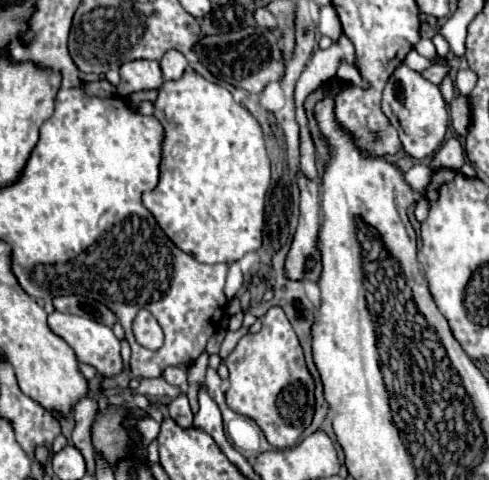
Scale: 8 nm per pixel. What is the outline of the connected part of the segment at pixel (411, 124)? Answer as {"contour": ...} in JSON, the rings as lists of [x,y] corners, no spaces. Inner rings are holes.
{"contour":[[[400,64],[386,82],[386,88],[382,92],[382,112],[398,130],[404,152],[416,160],[434,154],[446,136],[448,108],[440,94],[440,88],[424,80],[416,70],[410,70],[406,64]]]}

